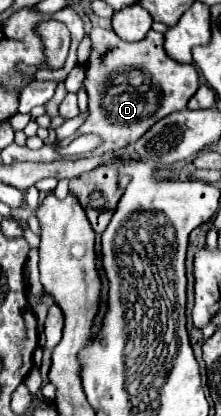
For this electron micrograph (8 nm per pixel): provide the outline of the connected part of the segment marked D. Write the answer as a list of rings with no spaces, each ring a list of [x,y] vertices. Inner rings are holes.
[[[100,26],[92,28],[88,34],[92,40],[90,56],[86,62],[86,80],[84,88],[88,92],[88,118],[84,124],[70,136],[60,142],[60,146],[68,146],[80,134],[94,132],[98,134],[104,144],[94,150],[92,154],[102,154],[110,150],[124,150],[132,146],[138,138],[142,138],[150,126],[154,126],[164,116],[184,110],[186,102],[198,90],[198,72],[192,64],[180,64],[162,48],[164,36],[150,30],[146,38],[140,42],[124,42],[112,30],[104,30]],[[146,74],[148,74],[148,88],[146,88]],[[124,76],[118,90],[112,94],[112,78]]]

